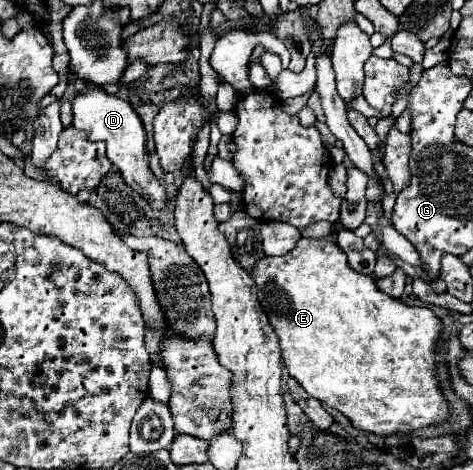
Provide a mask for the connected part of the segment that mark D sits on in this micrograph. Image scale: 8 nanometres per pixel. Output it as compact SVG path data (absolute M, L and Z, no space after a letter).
M86 84L86 86L90 86L90 88L72 102L72 110L74 110L74 124L72 126L78 128L78 130L90 132L90 140L106 142L108 160L114 166L118 166L124 182L134 192L138 192L142 198L146 198L146 202L154 210L166 208L166 204L168 204L166 188L162 186L162 182L150 170L148 150L146 150L146 132L144 132L144 126L142 126L138 114L134 112L134 108L130 106L128 100L106 94L104 90L100 90L94 84Z

